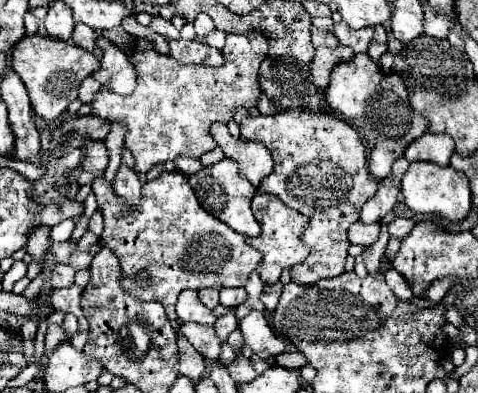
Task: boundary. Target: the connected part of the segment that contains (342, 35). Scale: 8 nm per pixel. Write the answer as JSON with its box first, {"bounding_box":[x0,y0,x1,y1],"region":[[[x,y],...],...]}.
{"bounding_box":[332,22,372,52],"region":[[[346,22],[334,24],[332,34],[338,38],[340,44],[350,46],[354,52],[366,52],[366,50],[368,50],[368,44],[370,44],[370,40],[372,40],[372,28],[352,30]]]}

